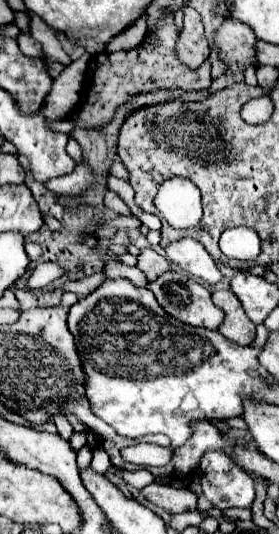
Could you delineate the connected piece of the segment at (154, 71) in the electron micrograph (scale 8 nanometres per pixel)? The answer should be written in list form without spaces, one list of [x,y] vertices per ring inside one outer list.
[[[166,18],[160,22],[156,30],[156,40],[148,44],[140,44],[134,50],[128,52],[102,52],[92,58],[92,68],[86,72],[84,80],[84,92],[80,96],[80,102],[70,112],[70,120],[76,122],[76,128],[88,128],[88,130],[100,130],[104,128],[112,118],[118,106],[126,104],[132,96],[154,92],[154,90],[166,90],[166,88],[180,88],[180,90],[206,90],[212,82],[210,78],[210,62],[206,60],[198,70],[188,70],[180,64],[180,60],[174,54],[174,46],[178,42],[178,30],[174,26],[172,18]]]

